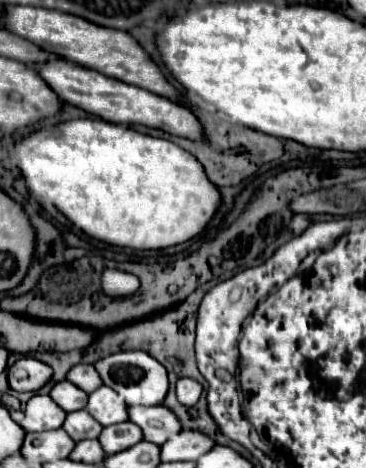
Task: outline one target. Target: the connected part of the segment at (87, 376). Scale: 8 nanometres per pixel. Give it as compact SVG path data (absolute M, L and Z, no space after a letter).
M78 363L74 365L68 373L66 373L66 379L70 383L74 383L76 387L84 389L86 393L92 393L94 389L98 389L102 385L102 379L98 377L94 365L84 365L84 363Z

